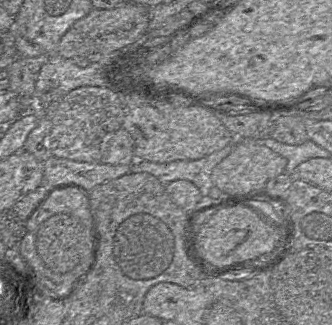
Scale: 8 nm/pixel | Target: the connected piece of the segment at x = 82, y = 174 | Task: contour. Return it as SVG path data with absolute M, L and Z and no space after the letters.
M48 155L43 160L44 183L48 186L74 182L92 190L99 184L130 173L129 165L79 162Z

